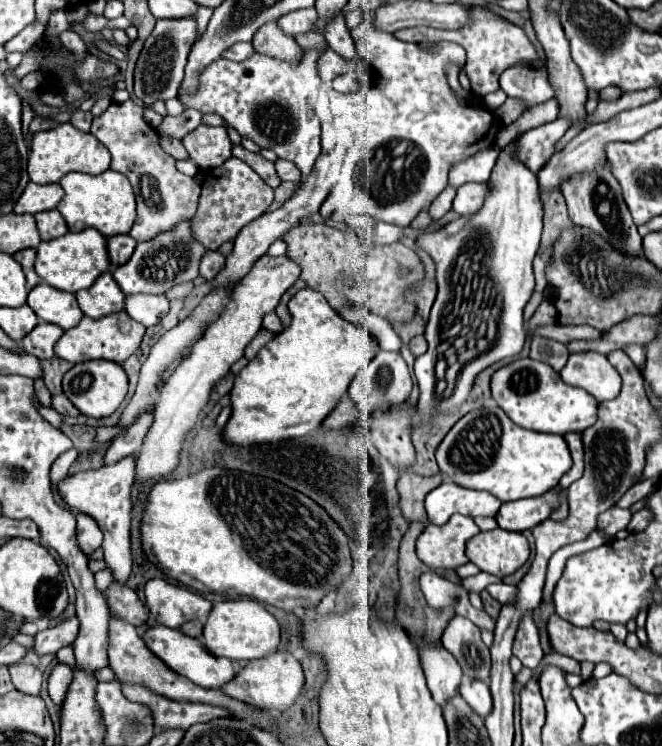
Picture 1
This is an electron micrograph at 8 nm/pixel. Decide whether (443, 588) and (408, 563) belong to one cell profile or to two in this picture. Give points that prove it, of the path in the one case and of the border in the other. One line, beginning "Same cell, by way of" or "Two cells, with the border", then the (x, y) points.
Two cells, with the border (430, 570), (420, 576), (420, 590), (423, 592), (428, 606), (431, 606), (432, 610), (450, 609), (454, 615)

